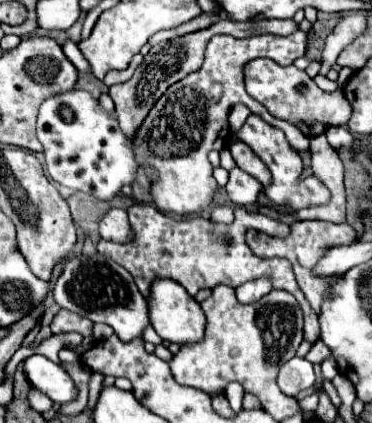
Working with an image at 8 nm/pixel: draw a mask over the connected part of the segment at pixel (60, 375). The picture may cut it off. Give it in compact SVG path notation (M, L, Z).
M30 356L24 360L24 374L32 388L44 392L50 400L64 404L76 398L76 386L72 378L68 378L68 372L48 360L46 356Z

